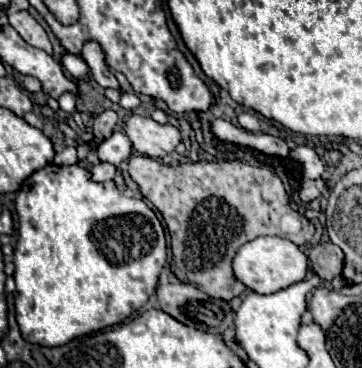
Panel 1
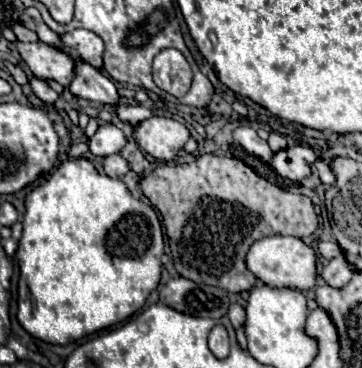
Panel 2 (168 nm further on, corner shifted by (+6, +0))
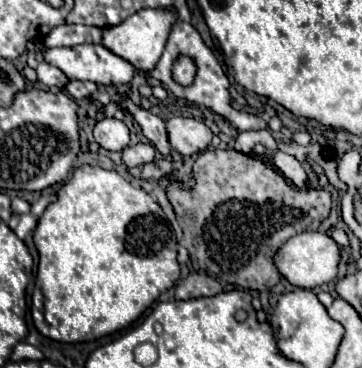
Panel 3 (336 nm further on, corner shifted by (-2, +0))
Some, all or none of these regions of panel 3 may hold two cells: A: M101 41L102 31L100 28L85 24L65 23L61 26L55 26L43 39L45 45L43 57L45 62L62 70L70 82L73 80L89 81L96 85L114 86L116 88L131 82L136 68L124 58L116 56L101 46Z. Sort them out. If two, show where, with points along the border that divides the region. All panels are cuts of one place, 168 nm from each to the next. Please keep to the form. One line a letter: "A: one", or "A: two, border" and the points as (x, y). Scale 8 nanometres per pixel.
A: two, border (99, 44), (84, 42), (68, 47), (45, 47)

